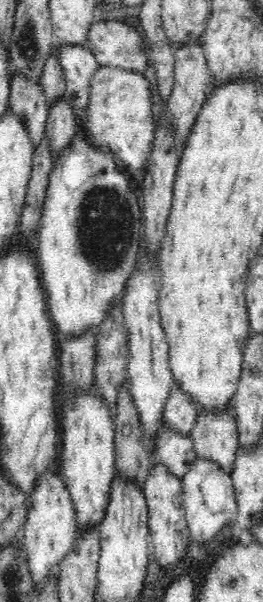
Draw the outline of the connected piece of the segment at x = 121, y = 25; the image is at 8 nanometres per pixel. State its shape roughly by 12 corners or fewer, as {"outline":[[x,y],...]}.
{"outline":[[95,19],[87,45],[100,66],[142,74],[143,36]]}

